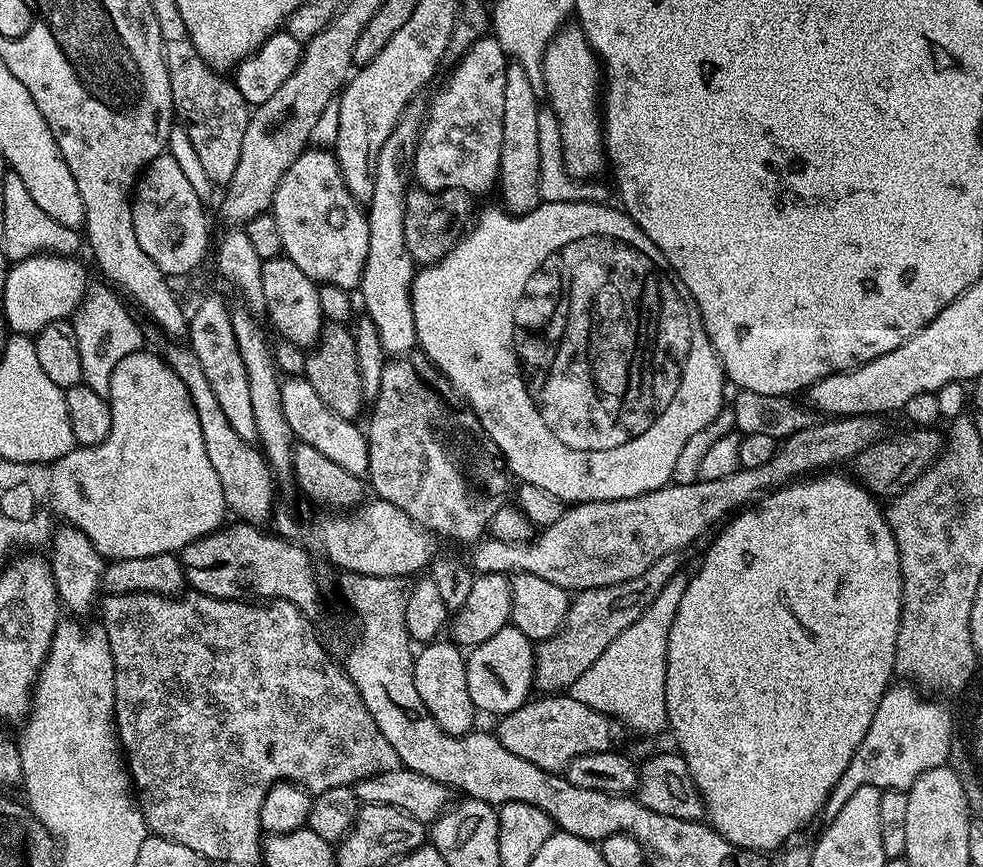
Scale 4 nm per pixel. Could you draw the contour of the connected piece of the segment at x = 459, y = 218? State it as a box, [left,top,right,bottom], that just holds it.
[404,186,474,266]

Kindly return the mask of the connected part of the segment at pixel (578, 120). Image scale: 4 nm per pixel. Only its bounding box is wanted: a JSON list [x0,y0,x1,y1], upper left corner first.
[544,26,606,181]

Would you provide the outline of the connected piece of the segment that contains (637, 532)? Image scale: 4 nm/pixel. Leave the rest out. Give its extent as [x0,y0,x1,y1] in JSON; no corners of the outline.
[470,415,881,594]

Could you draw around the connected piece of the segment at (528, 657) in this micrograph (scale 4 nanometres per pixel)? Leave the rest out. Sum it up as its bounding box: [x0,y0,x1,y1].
[466,627,536,718]

